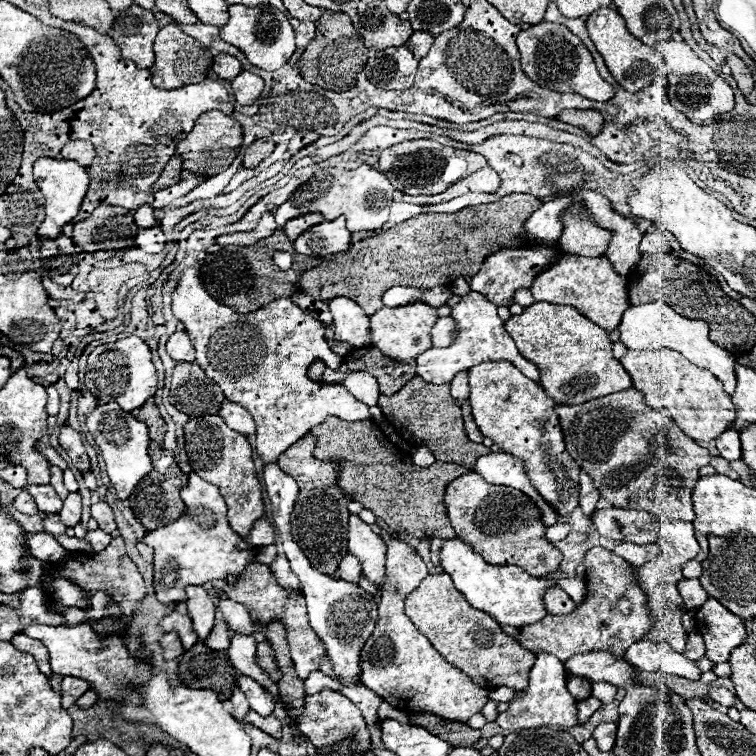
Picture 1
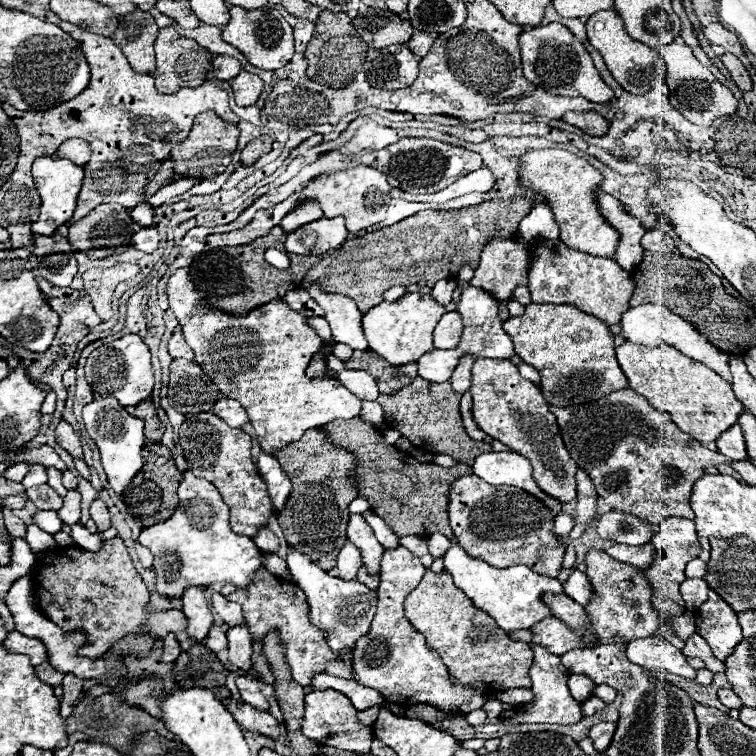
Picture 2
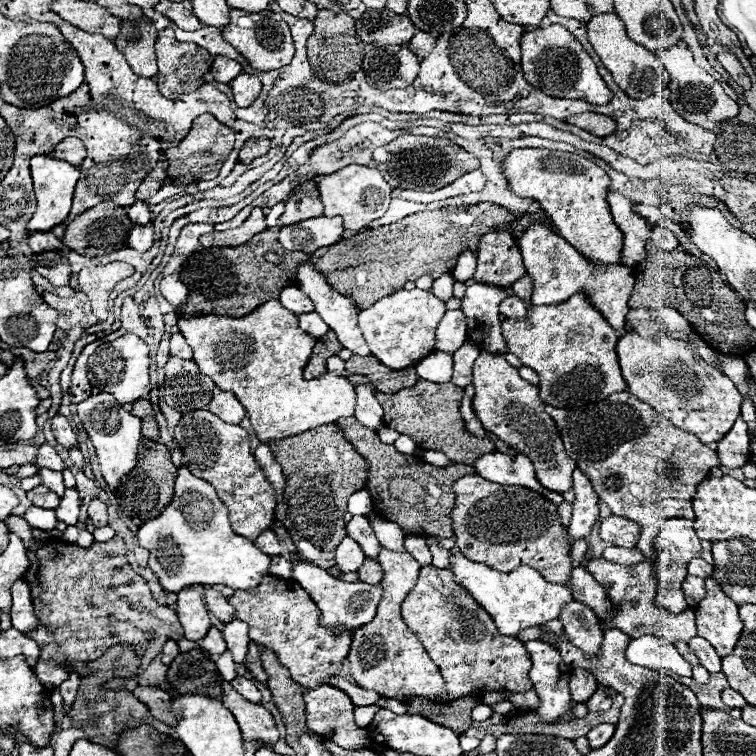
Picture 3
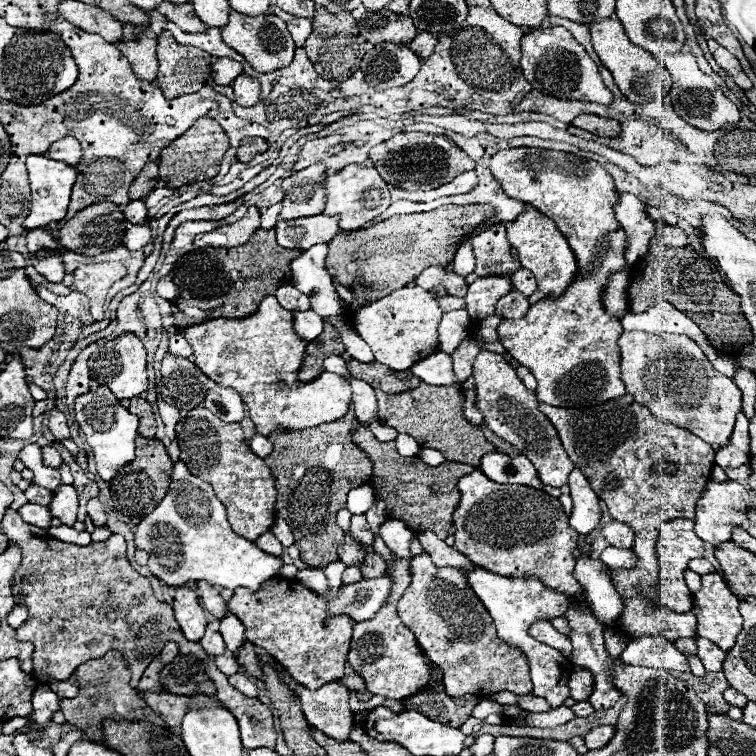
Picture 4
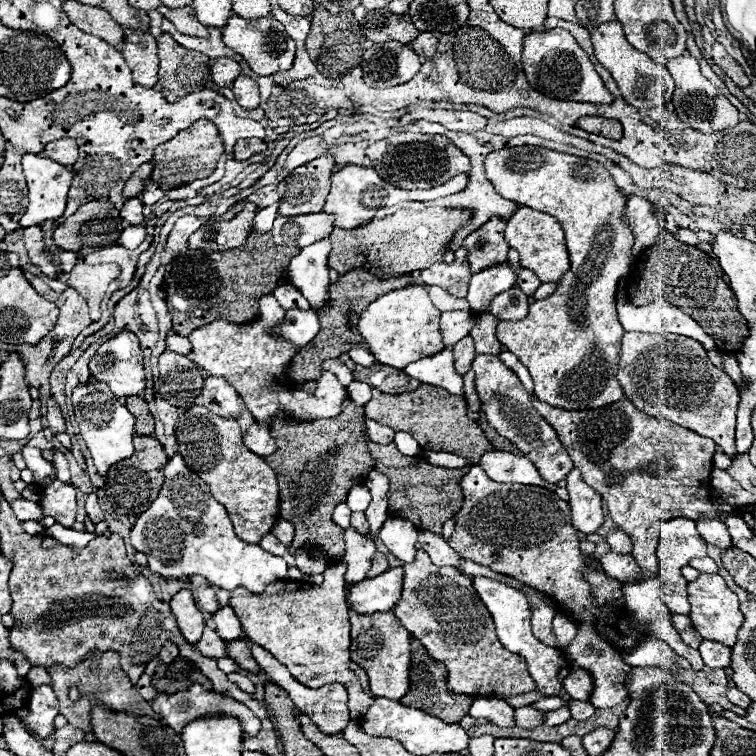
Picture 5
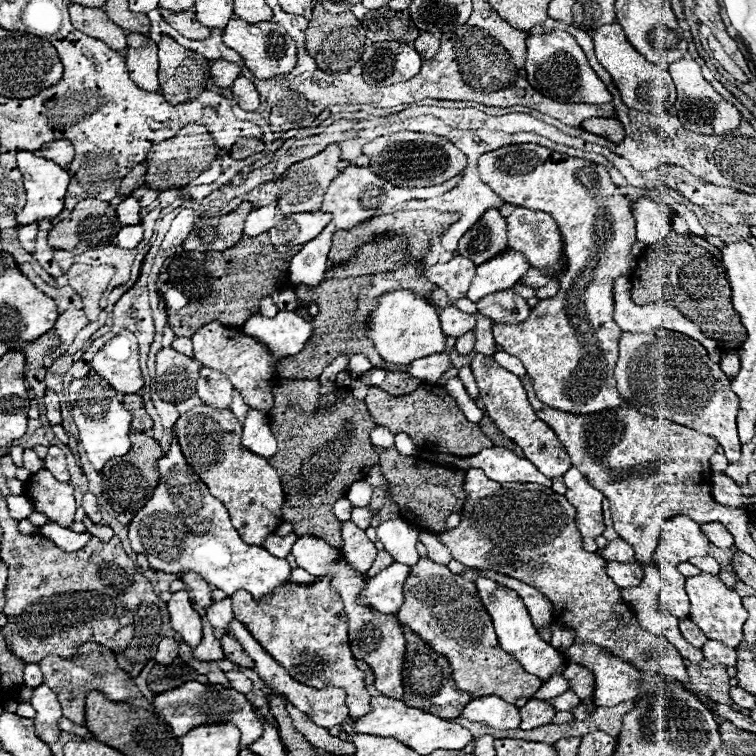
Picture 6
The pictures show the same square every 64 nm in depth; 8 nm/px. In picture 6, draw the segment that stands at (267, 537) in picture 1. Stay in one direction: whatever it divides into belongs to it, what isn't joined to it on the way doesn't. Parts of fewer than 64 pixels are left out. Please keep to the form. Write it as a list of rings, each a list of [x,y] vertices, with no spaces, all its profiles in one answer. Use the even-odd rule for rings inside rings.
[[[272,534],[270,538],[264,540],[262,546],[264,546],[270,554],[274,554],[274,556],[278,556],[278,558],[286,558],[286,554],[290,554],[294,542],[296,542],[296,534],[290,534],[290,536],[284,536],[284,538]]]

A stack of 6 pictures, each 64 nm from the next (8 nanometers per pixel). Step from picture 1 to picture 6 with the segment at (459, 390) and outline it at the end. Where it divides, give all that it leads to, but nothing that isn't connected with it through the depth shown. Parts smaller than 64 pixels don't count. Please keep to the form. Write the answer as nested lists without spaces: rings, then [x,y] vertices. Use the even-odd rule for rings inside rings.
[[[472,332],[456,338],[456,352],[458,352],[458,354],[468,356],[468,354],[472,352],[472,348],[474,348],[474,334],[472,334]]]

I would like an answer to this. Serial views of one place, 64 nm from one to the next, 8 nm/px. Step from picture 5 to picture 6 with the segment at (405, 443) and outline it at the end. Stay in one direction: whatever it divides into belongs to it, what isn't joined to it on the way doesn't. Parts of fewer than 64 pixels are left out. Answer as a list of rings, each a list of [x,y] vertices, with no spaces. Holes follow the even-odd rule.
[[[396,434],[396,450],[402,456],[414,456],[416,454],[416,444],[408,434]]]

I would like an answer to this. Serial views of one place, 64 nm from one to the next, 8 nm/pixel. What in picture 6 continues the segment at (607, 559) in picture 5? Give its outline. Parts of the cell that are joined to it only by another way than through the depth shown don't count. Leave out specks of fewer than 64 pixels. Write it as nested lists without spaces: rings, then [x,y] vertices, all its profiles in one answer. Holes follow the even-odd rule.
[[[606,562],[606,574],[614,580],[618,588],[628,588],[628,586],[638,586],[644,570],[638,562],[632,564],[620,564],[620,562]]]

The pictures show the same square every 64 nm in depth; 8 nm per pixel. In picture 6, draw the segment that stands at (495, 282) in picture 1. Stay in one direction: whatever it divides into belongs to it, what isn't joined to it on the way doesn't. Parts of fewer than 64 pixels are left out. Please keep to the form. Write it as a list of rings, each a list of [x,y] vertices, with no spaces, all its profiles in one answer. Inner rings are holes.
[[[488,210],[474,226],[468,230],[458,244],[460,256],[474,262],[474,266],[484,264],[498,252],[506,248],[506,220],[498,210]]]

